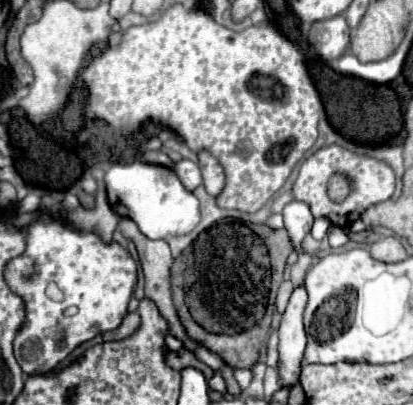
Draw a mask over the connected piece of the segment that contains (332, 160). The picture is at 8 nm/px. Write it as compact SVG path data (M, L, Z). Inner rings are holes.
M331 144L331 146L319 148L315 154L311 154L301 164L299 176L297 176L295 186L293 186L295 200L301 200L301 202L309 204L315 218L325 216L335 226L349 226L369 206L377 204L377 202L383 202L383 200L389 200L393 196L393 192L395 192L395 174L393 174L393 168L387 162L377 160L377 158L371 158L371 156L355 154L355 152L351 152L351 150L347 150L347 148L339 146L339 144ZM335 172L341 172L341 174L345 174L345 176L351 178L351 194L341 204L331 202L329 196L327 196L327 182L329 182L329 178Z

